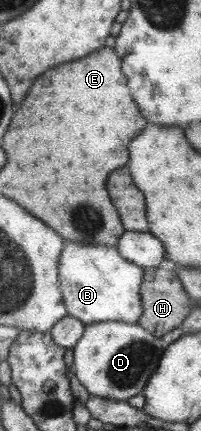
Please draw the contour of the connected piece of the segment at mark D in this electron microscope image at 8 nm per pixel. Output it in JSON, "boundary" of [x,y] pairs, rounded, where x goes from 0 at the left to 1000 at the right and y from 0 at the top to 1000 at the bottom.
{"boundary":[[[478,747],[418,756],[393,789],[358,803],[358,856],[373,877],[423,900],[433,914],[493,919],[522,928],[632,928],[706,910],[741,872],[781,854],[796,828],[816,817],[821,798],[806,787],[771,784],[687,752],[612,747]]]}

